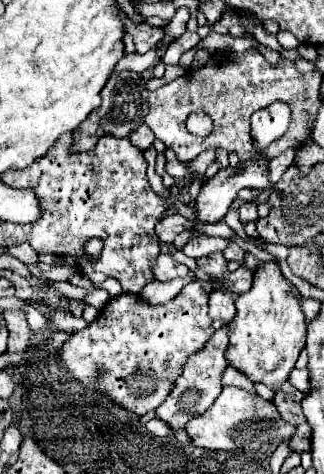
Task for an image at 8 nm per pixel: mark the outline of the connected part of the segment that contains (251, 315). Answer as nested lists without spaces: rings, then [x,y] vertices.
[[[260,262],[254,272],[252,288],[236,298],[236,316],[228,322],[230,344],[226,360],[252,382],[276,390],[284,380],[288,380],[290,370],[304,348],[304,332],[306,320],[298,302],[298,290],[294,290],[294,286],[282,276],[276,262]]]

